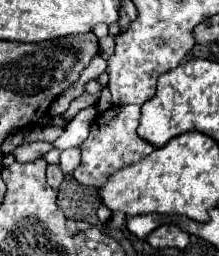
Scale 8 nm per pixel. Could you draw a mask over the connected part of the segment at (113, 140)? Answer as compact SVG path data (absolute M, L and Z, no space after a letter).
M134 104L110 106L106 112L100 112L92 120L90 134L80 146L80 164L74 170L74 178L82 186L98 188L118 168L124 168L128 164L142 160L144 156L148 156L154 150L154 146L136 134L138 122L140 122L140 106L134 106Z

